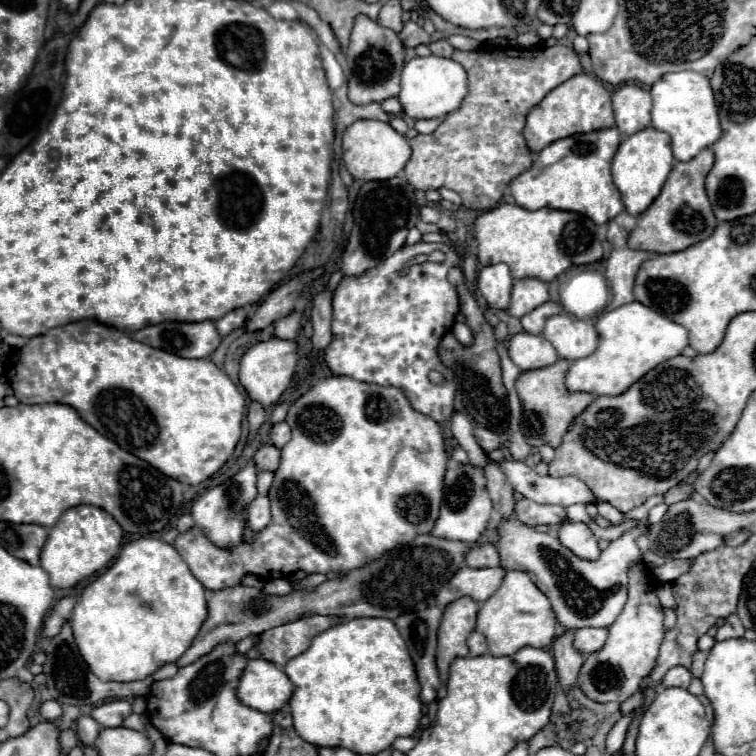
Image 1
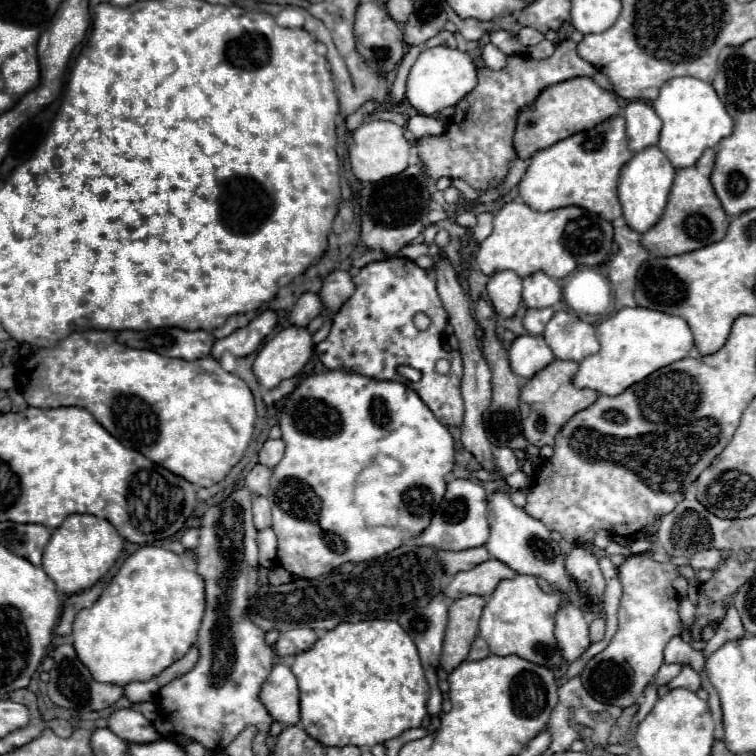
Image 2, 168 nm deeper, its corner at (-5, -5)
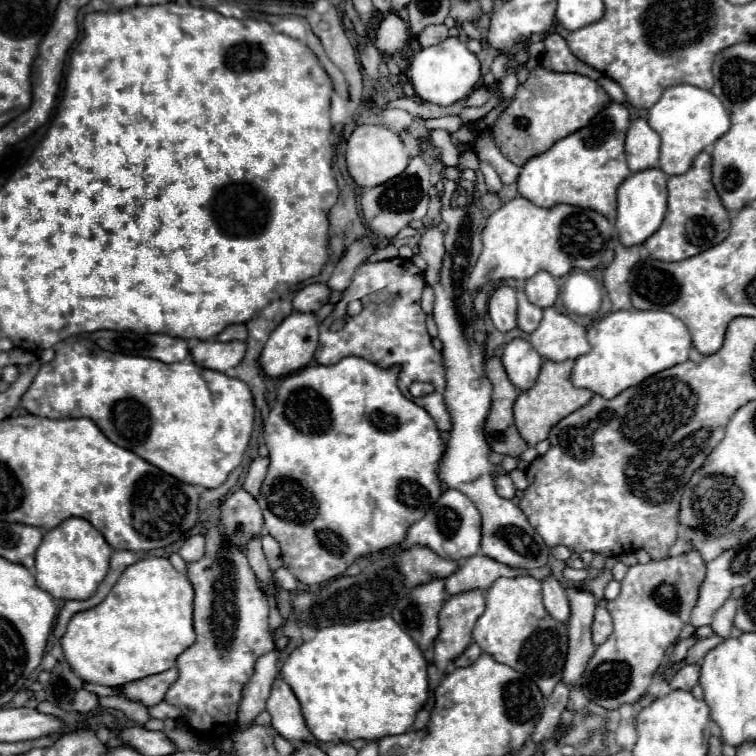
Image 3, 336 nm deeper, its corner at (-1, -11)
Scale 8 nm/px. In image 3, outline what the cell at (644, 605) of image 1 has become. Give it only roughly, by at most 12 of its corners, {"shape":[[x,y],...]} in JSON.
{"shape":[[697,550],[629,568],[615,630],[579,682],[617,710],[645,694],[697,604]]}

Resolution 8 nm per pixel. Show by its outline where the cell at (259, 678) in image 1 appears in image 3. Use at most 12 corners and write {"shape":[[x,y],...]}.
{"shape":[[283,678],[267,698],[273,728],[289,742],[315,742]]}

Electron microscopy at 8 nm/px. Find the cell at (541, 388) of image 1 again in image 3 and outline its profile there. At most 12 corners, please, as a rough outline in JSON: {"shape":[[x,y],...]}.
{"shape":[[545,360],[515,400],[515,426],[533,448],[583,408],[591,390],[569,380],[573,360]]}

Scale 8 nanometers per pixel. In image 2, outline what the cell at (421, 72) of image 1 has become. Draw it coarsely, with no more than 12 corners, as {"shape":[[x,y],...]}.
{"shape":[[425,48],[409,72],[407,100],[431,116],[475,88],[467,52]]}

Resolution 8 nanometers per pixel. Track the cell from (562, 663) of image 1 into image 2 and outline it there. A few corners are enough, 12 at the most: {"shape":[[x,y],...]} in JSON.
{"shape":[[565,602],[555,614],[555,636],[567,662],[589,646],[589,622]]}

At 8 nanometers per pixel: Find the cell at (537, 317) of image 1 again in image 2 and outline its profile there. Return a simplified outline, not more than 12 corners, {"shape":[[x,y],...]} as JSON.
{"shape":[[527,308],[523,326],[529,334],[541,334],[555,314],[553,308]]}

